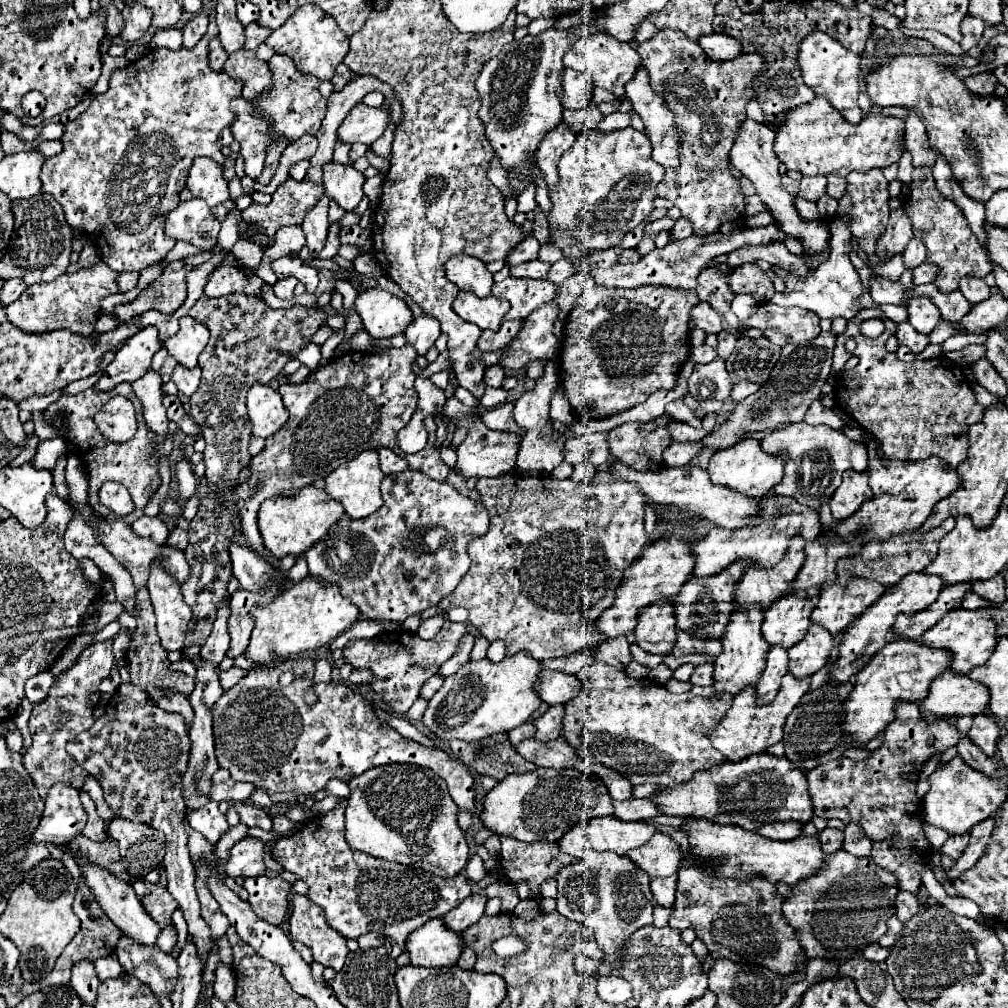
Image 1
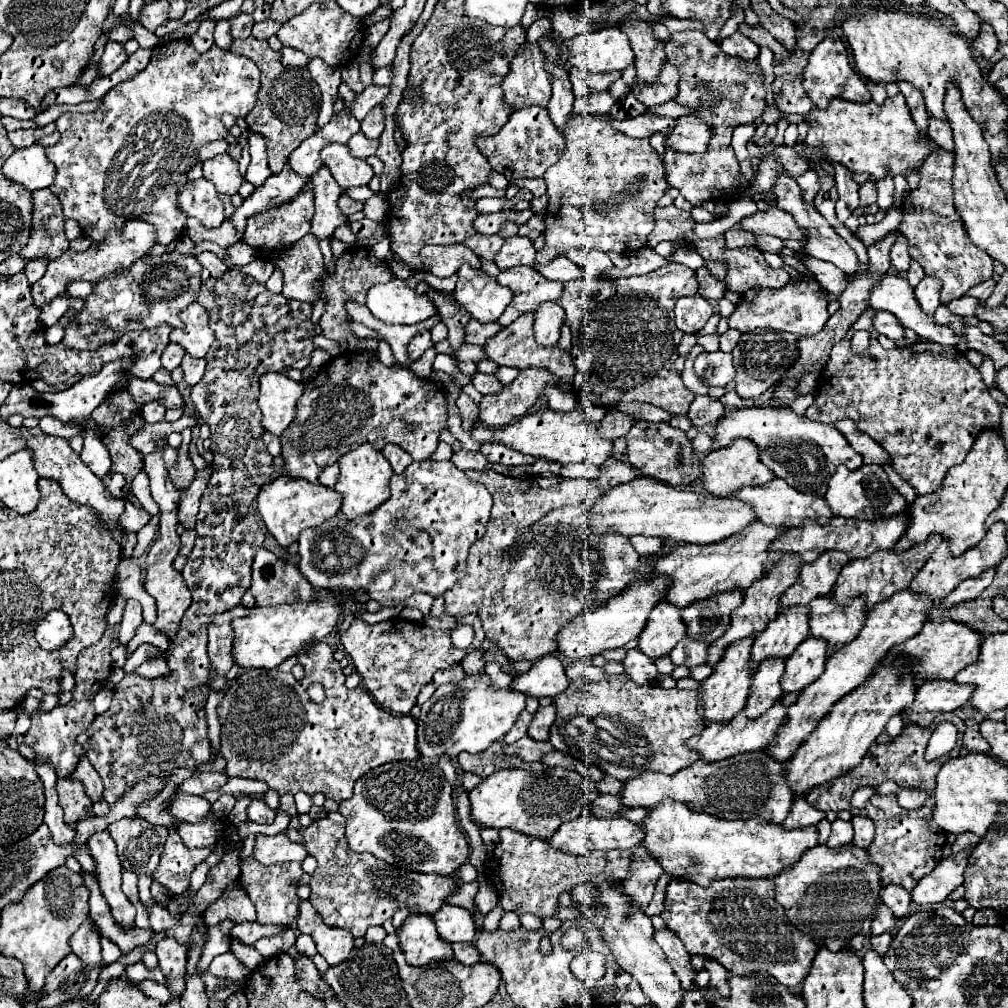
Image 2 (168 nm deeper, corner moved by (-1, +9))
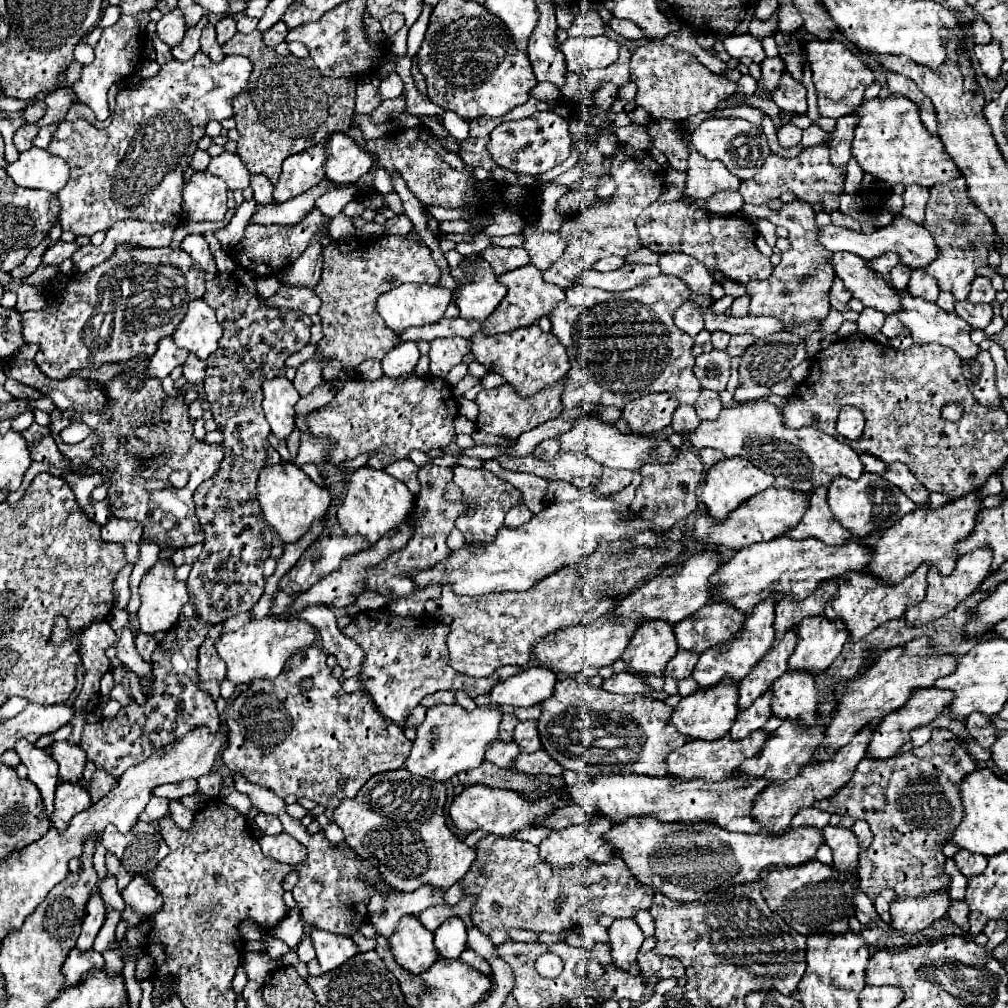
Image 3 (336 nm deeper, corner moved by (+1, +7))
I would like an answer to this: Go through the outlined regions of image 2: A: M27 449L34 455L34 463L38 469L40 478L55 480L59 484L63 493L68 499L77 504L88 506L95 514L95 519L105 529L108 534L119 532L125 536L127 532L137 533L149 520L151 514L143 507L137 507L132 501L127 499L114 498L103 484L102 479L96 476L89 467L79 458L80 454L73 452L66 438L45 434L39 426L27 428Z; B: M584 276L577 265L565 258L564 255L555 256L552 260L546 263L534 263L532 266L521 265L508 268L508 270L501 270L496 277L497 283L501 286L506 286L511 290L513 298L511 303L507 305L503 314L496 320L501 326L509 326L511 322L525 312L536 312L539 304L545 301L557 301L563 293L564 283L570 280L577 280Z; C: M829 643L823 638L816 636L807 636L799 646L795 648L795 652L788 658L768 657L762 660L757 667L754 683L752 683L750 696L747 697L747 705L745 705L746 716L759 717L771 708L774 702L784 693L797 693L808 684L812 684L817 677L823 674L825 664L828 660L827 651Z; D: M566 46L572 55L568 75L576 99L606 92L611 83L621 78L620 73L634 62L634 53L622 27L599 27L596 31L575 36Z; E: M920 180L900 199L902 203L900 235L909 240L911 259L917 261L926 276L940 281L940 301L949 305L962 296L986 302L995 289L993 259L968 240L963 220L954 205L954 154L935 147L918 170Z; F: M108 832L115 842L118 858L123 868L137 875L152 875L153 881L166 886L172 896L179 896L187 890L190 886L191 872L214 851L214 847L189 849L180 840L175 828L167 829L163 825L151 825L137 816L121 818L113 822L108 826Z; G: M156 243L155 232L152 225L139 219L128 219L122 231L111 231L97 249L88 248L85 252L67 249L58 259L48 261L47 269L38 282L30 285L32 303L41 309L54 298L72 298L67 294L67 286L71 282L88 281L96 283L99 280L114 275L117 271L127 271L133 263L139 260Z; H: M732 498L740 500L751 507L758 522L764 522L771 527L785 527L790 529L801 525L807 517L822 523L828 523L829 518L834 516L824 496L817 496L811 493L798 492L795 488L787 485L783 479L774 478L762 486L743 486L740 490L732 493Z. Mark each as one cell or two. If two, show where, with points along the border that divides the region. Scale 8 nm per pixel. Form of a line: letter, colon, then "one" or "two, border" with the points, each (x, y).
A: two, border (124, 499), (124, 510), (119, 522), (128, 531)
B: two, border (532, 267), (549, 279), (563, 283)
C: two, border (785, 659), (780, 680), (780, 686), (784, 692)
D: two, border (571, 65), (576, 65), (596, 74), (611, 74), (614, 71), (619, 73)
E: two, border (990, 278), (976, 283), (966, 294)
F: two, border (168, 829), (162, 852), (152, 874)
G: one
H: one

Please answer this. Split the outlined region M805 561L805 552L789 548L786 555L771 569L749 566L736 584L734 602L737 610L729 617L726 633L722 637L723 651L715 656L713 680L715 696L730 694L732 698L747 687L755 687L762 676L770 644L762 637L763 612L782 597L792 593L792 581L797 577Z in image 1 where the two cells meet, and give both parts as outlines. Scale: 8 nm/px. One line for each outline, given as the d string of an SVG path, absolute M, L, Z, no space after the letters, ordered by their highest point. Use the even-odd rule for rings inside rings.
M789 548L786 555L771 569L749 566L736 584L734 602L737 610L755 604L768 610L770 605L792 593L792 581L805 561L805 552Z
M755 604L734 610L729 617L726 633L722 637L723 651L715 656L713 662L713 680L715 696L730 694L732 698L747 687L755 687L762 676L767 661L770 644L762 637L763 610Z

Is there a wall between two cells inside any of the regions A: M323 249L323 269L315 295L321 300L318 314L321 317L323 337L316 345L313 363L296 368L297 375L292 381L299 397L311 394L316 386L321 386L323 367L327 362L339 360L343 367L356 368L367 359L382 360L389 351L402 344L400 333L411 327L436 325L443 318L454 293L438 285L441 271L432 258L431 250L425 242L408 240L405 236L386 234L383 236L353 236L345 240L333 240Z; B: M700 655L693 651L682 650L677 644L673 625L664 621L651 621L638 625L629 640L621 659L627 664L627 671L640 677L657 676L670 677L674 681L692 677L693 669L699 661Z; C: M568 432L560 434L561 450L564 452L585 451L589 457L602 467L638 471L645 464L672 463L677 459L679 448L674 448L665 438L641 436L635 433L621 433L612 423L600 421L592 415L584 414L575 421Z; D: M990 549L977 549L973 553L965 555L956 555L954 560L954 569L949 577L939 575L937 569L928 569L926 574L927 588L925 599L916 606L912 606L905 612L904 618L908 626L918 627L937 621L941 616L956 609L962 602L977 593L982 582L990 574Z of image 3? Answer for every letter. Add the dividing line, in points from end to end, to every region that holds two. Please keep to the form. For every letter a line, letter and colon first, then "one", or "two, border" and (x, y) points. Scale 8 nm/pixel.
A: two, border (437, 285), (405, 282), (383, 293), (377, 299), (375, 310), (388, 327), (399, 333)
B: two, border (680, 649), (665, 666), (663, 670), (664, 676)
C: one
D: one

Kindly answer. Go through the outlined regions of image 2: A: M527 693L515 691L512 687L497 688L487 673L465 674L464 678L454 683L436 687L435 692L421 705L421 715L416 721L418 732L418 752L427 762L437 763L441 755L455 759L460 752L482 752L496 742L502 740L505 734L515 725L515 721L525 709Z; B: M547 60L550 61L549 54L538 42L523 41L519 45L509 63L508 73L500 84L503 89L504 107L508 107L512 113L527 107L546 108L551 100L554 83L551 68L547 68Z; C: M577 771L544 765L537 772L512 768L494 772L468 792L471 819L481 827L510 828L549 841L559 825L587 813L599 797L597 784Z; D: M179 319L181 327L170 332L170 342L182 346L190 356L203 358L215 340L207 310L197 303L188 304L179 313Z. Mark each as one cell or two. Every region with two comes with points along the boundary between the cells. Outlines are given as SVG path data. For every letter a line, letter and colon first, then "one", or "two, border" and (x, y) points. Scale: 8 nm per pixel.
A: one
B: one
C: one
D: one

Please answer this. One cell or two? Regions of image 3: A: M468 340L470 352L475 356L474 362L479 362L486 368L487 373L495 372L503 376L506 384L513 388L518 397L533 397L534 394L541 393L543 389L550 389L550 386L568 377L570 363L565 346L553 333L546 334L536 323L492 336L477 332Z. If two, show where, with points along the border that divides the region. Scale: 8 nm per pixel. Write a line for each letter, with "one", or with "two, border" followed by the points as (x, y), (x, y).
A: one

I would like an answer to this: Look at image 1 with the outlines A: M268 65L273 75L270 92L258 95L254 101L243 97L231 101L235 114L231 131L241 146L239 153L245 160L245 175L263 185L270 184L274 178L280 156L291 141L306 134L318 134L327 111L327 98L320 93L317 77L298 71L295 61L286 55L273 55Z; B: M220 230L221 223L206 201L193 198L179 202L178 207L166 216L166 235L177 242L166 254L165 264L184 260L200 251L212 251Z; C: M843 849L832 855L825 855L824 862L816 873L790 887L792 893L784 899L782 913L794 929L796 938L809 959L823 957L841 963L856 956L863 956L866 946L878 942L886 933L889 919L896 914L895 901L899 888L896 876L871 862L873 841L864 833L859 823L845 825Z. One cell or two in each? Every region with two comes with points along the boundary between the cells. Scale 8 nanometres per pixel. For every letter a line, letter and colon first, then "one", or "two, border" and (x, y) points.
A: two, border (290, 141), (281, 137), (275, 139), (268, 146), (265, 151), (262, 170), (257, 179)
B: two, border (177, 240), (185, 240), (201, 250)
C: two, border (843, 847), (855, 856), (866, 856), (869, 859)

